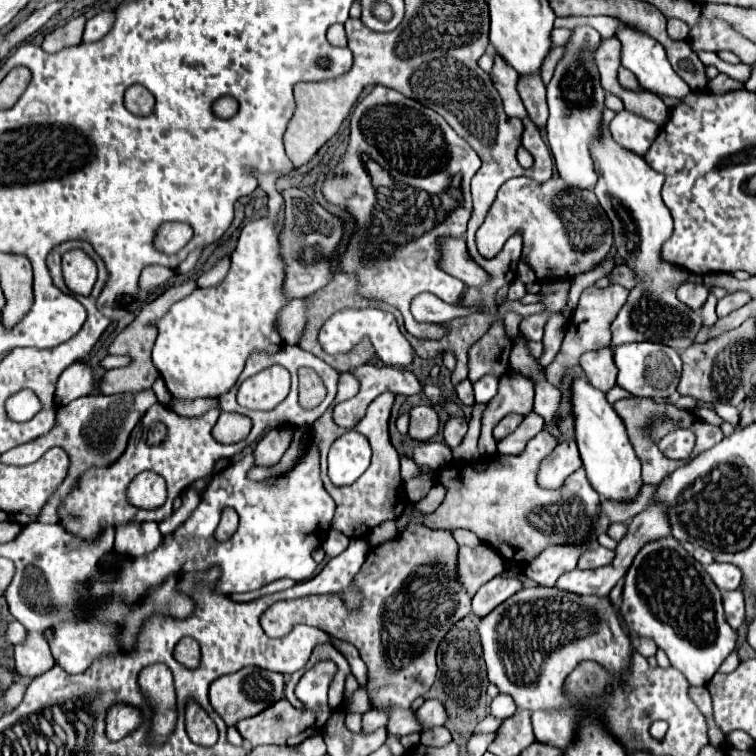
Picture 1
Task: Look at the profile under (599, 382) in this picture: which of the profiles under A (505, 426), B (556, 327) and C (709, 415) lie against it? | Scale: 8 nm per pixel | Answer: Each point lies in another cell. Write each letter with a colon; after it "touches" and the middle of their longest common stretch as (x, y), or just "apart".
A: apart
B: apart
C: apart

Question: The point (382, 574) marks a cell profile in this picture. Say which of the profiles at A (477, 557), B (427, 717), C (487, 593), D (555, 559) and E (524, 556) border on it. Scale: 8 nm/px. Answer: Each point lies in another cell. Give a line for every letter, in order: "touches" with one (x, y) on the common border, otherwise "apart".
A: touches (458, 577)
B: touches (418, 721)
C: touches (471, 603)
D: apart
E: touches (435, 528)

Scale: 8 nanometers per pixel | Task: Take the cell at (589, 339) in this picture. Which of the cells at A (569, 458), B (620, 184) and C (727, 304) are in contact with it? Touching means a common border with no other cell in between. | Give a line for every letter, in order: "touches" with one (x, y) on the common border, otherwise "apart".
A: apart
B: touches (615, 318)
C: apart

